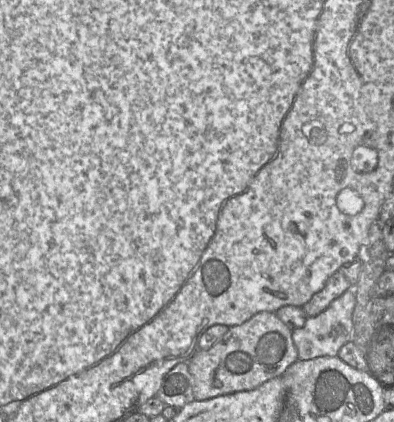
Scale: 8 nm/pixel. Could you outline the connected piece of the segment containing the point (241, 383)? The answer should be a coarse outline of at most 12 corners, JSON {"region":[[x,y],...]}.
{"region":[[274,312],[189,359],[194,399],[253,390],[297,360]]}

